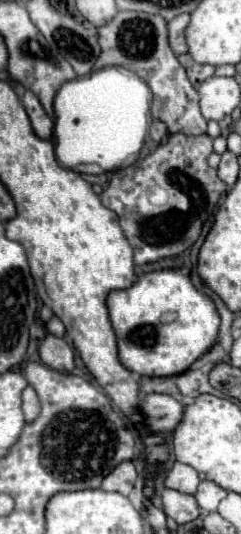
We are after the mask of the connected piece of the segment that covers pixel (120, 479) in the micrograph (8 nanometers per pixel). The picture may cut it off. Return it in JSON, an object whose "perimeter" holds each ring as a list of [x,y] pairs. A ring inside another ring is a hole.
{"perimeter":[[[124,461],[108,477],[104,477],[102,489],[104,491],[118,491],[122,495],[130,495],[134,485],[136,485],[136,479],[138,479],[138,473],[136,473],[132,461]]]}

